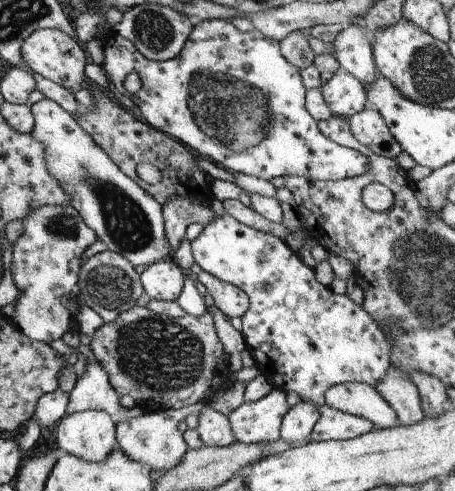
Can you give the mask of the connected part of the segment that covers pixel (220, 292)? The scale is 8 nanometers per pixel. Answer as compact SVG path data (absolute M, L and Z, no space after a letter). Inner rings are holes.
M206 271L197 274L196 280L203 292L209 292L215 305L230 319L250 313L250 298L241 288L224 282Z

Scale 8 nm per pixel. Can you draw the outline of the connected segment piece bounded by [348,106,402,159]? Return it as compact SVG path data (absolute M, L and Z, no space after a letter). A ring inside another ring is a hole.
M367 106L348 118L352 134L359 143L383 157L395 159L401 153L401 146L392 136L382 115Z

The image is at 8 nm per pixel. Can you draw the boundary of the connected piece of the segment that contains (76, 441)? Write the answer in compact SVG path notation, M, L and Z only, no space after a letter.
M96 409L68 413L60 418L55 441L59 452L98 462L118 449L115 423L107 412Z

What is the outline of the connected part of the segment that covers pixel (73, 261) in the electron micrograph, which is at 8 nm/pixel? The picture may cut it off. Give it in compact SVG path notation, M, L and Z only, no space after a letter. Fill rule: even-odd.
M70 203L32 209L22 224L23 234L12 245L11 279L19 290L12 321L28 338L49 344L76 328L76 316L85 300L73 284L86 261L84 252L98 238Z

